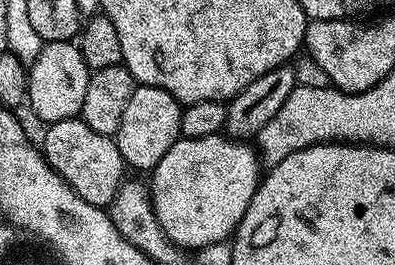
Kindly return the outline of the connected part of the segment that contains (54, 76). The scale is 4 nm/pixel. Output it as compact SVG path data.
M72 41L45 43L38 57L27 68L28 98L27 106L47 125L75 119L80 115L82 101L86 101L86 85L90 74L86 61L82 61L79 46Z

